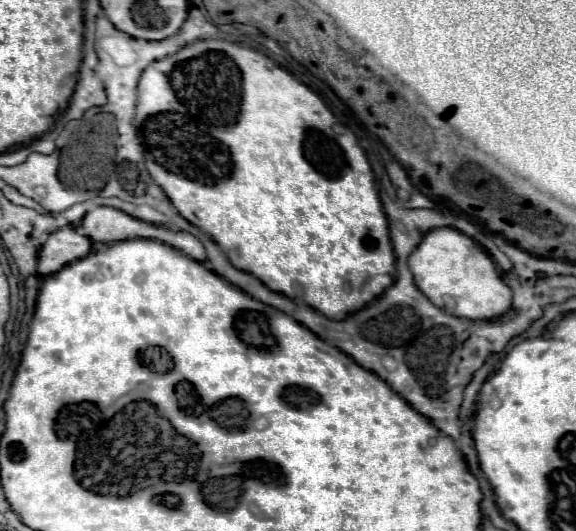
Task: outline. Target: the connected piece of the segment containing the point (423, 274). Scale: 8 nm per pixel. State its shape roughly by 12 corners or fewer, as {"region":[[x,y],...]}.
{"region":[[427,231],[407,265],[449,315],[491,321],[511,289],[479,243]]}

